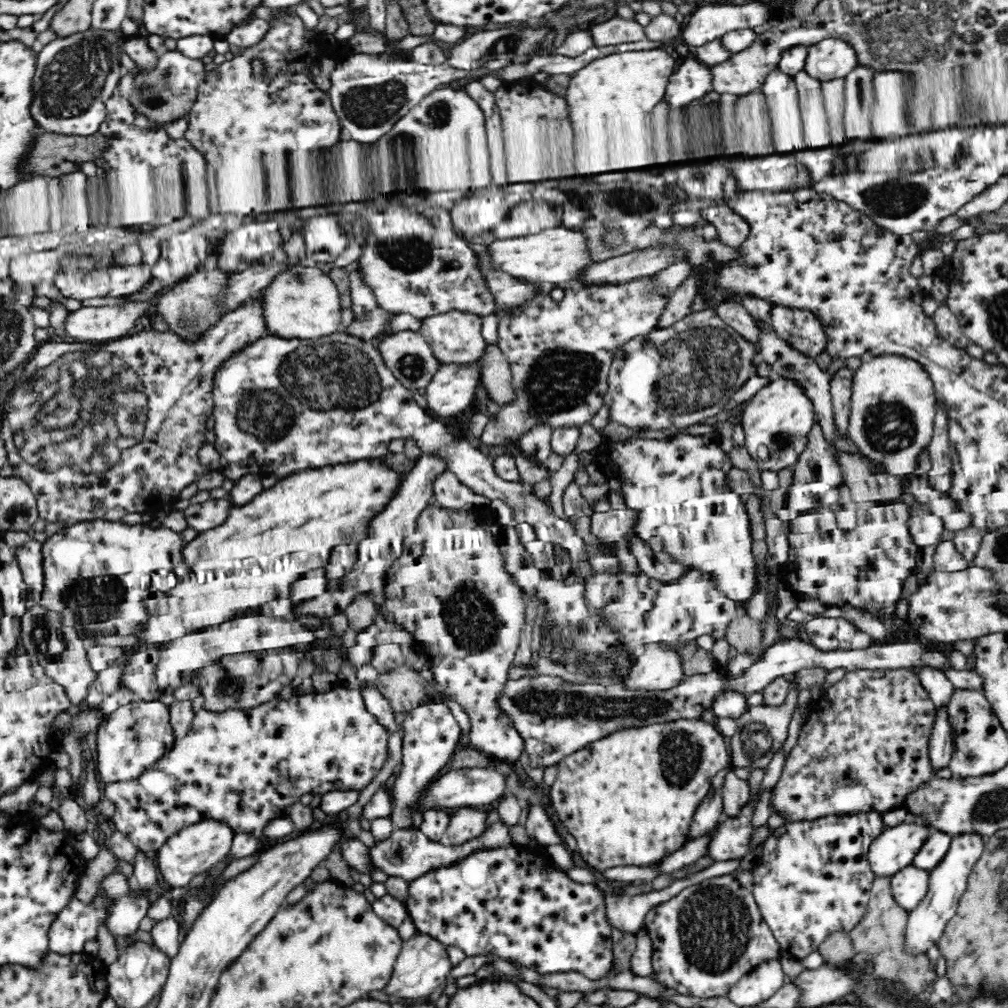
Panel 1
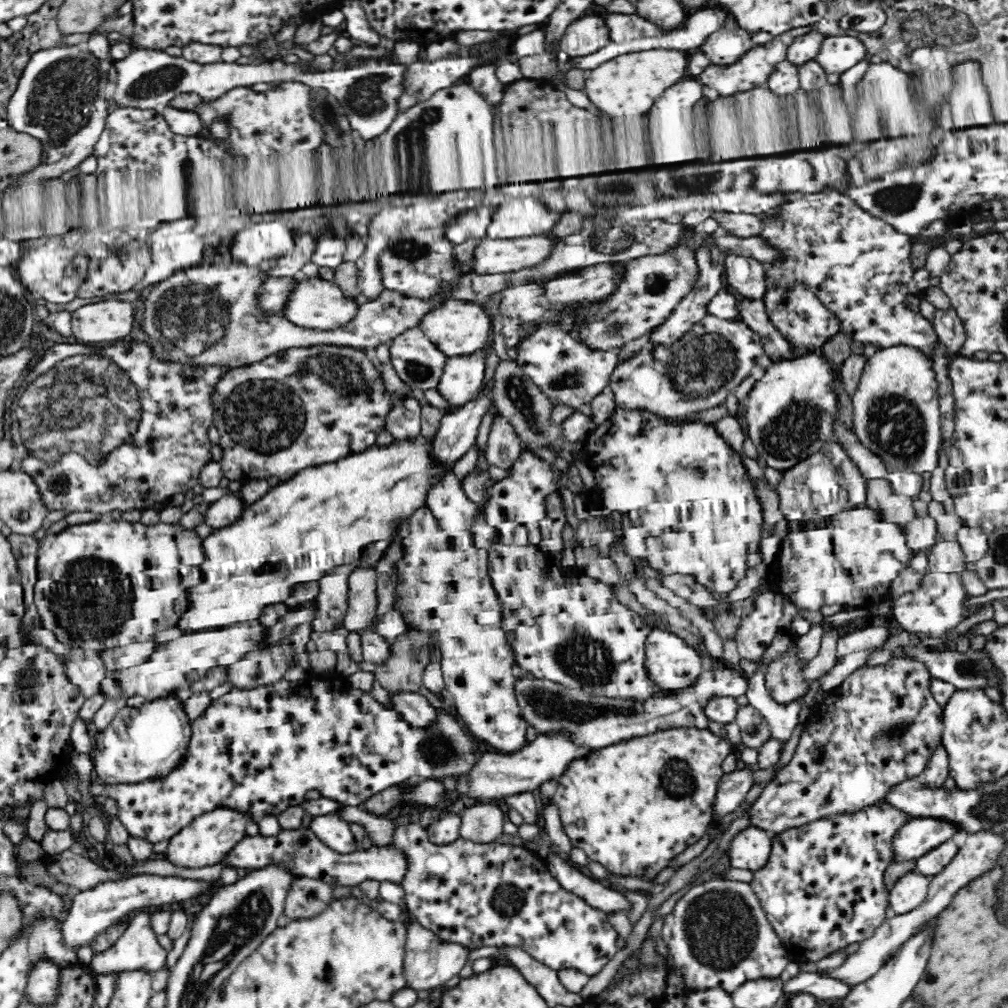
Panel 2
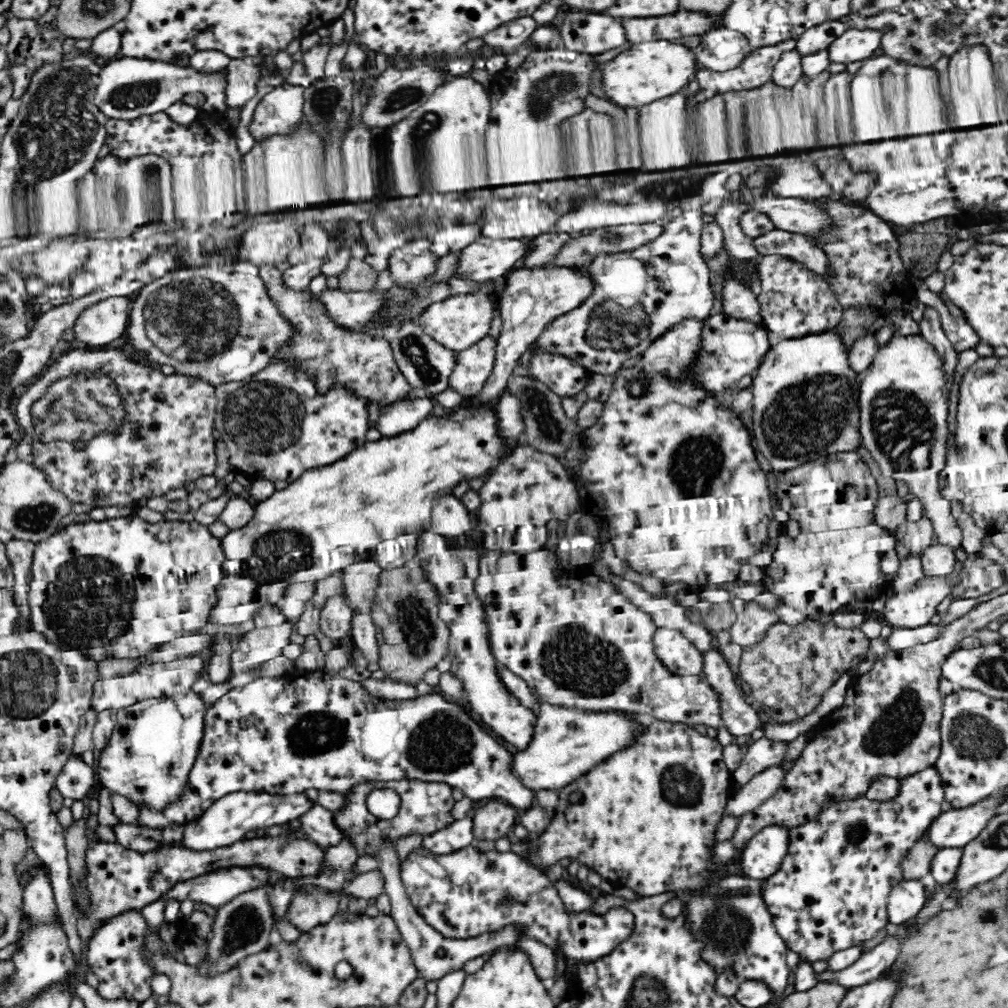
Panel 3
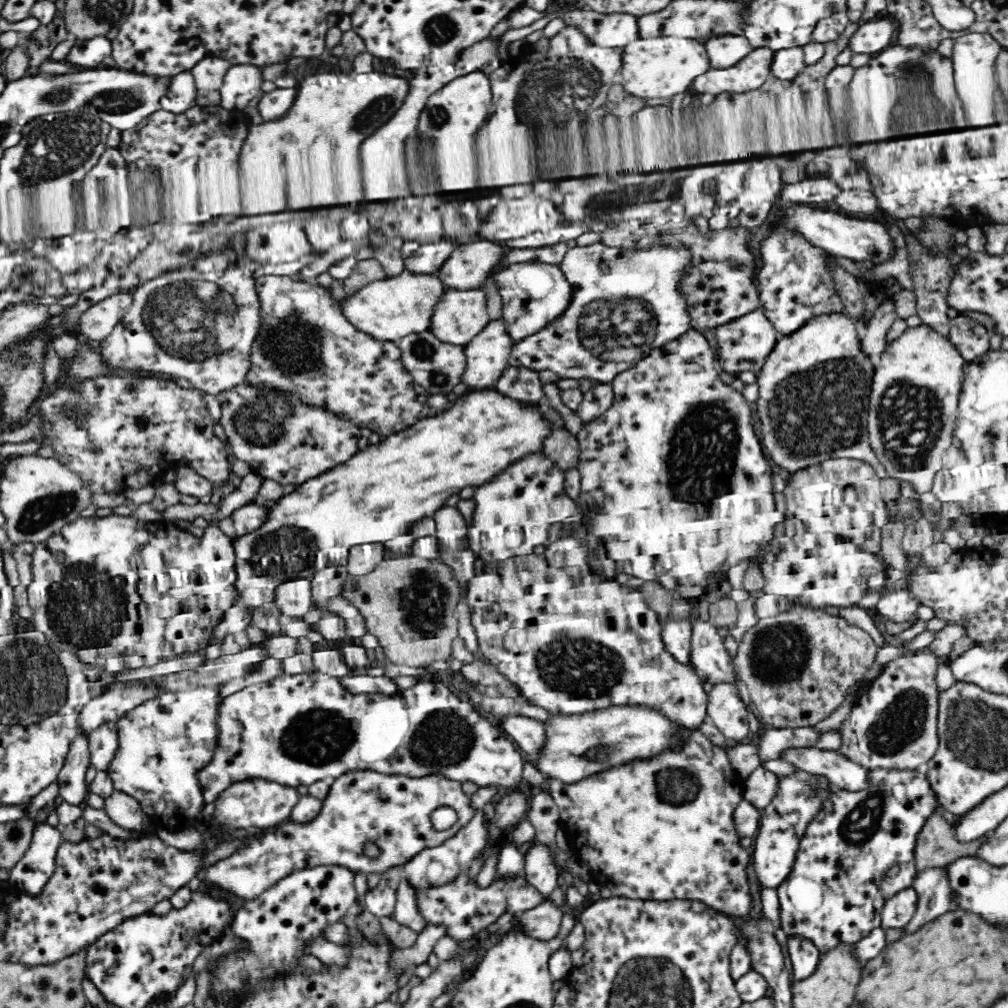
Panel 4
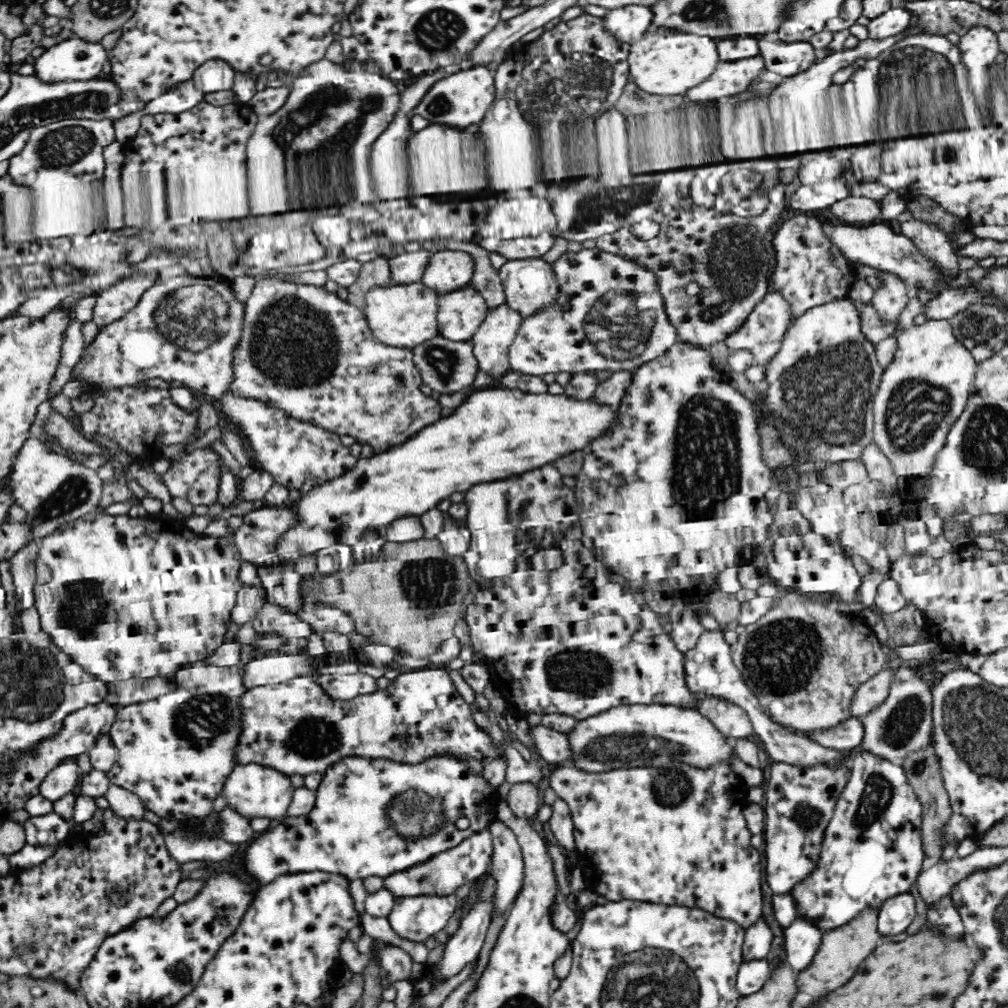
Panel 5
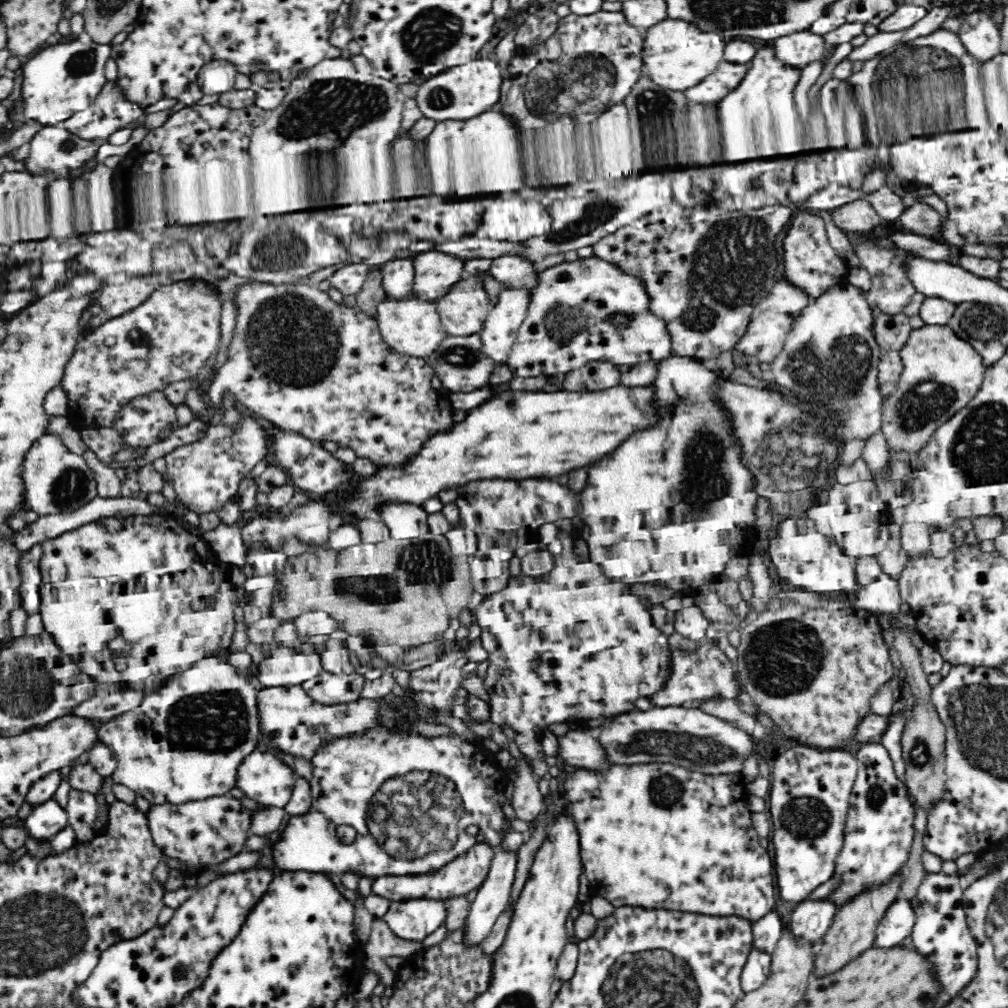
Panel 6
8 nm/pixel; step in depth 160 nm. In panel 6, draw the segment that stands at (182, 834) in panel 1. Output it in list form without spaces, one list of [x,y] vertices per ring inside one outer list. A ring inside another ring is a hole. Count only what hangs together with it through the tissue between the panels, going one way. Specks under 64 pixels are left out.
[[[260,747],[238,768],[236,788],[262,806],[284,807],[294,785],[294,770],[277,753]]]

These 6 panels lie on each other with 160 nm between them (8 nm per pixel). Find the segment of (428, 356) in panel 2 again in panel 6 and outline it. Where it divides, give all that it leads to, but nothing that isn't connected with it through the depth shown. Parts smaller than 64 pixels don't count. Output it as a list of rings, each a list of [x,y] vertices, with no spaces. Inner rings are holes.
[[[479,333],[470,336],[448,335],[438,351],[425,360],[440,378],[442,386],[450,392],[474,392],[489,387],[492,372],[496,368],[496,361],[484,351],[484,343]]]

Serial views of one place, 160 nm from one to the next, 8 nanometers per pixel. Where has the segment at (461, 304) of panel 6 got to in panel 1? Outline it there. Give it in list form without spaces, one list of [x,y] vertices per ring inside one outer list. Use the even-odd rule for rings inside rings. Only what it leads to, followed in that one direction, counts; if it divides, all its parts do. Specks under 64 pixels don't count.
[[[451,310],[448,312],[434,313],[432,316],[427,316],[421,320],[420,333],[430,343],[430,347],[434,351],[434,356],[438,357],[440,364],[451,363],[471,363],[483,356],[487,346],[482,337],[482,317],[472,312]]]

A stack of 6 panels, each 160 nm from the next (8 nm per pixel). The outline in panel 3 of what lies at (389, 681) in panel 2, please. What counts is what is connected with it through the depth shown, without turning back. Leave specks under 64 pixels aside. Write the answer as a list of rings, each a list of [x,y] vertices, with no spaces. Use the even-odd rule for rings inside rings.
[[[404,564],[398,568],[381,569],[378,576],[378,588],[374,590],[374,602],[370,606],[370,614],[374,625],[380,628],[384,637],[384,644],[379,646],[379,668],[384,670],[388,677],[396,681],[416,686],[422,680],[425,672],[436,667],[447,655],[451,655],[450,627],[442,620],[441,592],[429,580],[429,574],[422,565]]]

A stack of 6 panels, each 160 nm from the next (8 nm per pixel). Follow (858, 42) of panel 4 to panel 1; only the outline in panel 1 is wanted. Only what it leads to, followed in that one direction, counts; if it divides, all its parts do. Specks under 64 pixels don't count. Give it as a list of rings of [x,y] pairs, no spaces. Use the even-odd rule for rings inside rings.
[[[825,38],[808,48],[804,69],[820,82],[844,78],[859,65],[856,49],[840,38]]]

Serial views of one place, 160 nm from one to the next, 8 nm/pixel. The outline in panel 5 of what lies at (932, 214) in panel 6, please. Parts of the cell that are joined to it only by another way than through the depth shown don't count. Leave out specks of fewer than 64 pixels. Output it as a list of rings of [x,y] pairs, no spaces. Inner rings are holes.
[[[912,217],[900,223],[900,228],[901,234],[910,238],[922,254],[928,259],[934,259],[944,269],[946,279],[961,272],[949,234],[936,227],[932,221]]]

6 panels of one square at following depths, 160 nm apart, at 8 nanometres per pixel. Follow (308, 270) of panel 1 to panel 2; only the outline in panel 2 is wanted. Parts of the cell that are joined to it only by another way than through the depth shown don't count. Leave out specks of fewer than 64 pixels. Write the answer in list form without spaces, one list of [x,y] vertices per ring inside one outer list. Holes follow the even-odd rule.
[[[301,276],[294,292],[290,294],[290,300],[284,304],[284,316],[296,325],[306,328],[314,328],[323,331],[336,330],[354,320],[360,311],[360,304],[355,297],[344,295],[342,289],[333,281],[321,277],[305,278]]]

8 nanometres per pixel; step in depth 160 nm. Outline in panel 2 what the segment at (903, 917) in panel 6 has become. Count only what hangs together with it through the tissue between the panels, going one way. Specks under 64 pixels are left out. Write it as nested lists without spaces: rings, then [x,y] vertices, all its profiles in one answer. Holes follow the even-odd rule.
[[[908,872],[889,890],[889,908],[891,914],[903,915],[912,912],[924,902],[929,889],[929,877],[919,872]]]

